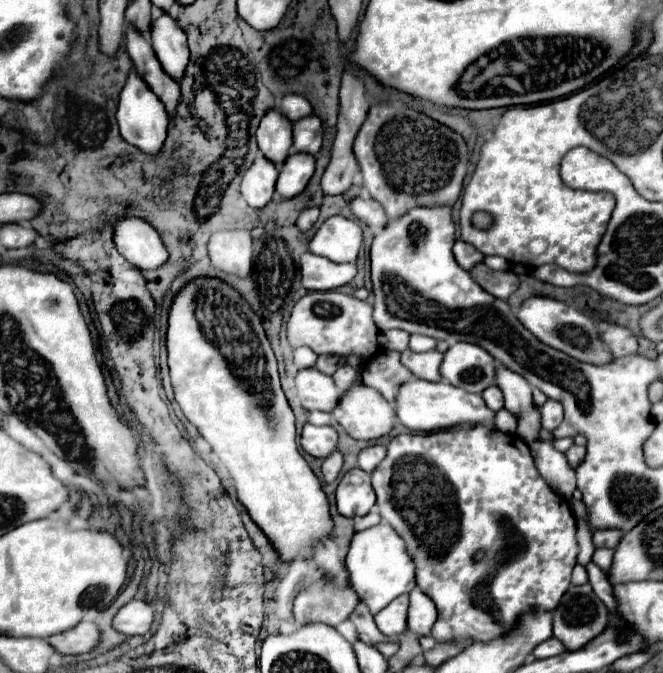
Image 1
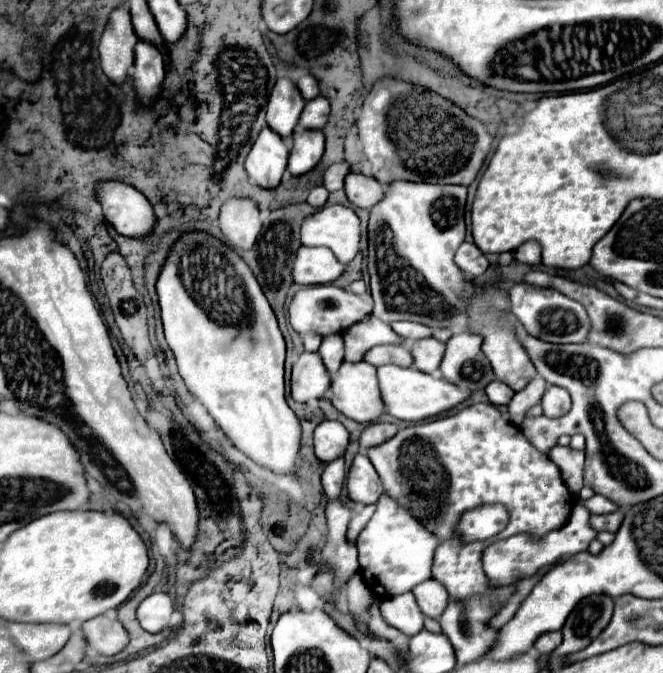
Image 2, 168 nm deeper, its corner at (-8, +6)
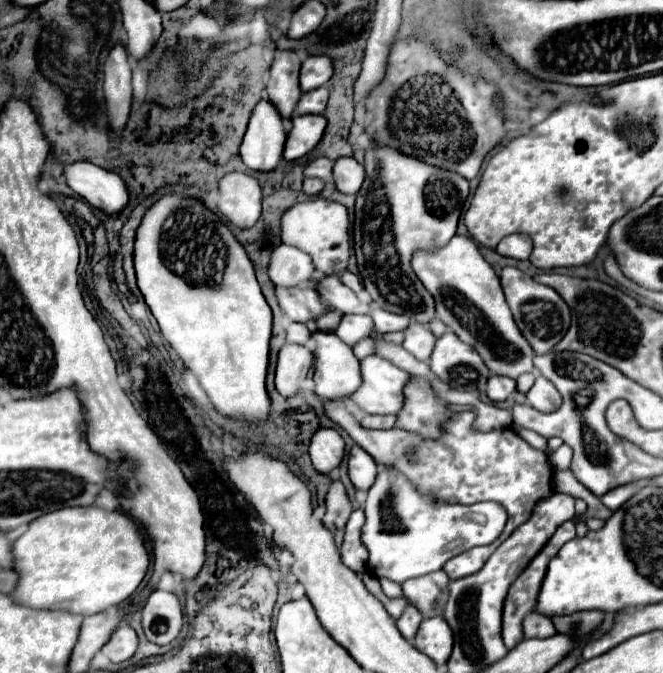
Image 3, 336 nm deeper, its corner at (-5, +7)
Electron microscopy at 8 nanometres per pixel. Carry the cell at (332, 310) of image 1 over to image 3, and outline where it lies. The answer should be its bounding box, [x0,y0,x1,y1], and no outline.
[275,287,327,323]

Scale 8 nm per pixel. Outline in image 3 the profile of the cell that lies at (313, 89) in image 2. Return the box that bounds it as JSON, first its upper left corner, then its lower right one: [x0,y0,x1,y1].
[301,55,333,93]

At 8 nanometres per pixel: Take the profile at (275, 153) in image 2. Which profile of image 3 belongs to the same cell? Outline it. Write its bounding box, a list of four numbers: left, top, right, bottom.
[241,99,287,171]

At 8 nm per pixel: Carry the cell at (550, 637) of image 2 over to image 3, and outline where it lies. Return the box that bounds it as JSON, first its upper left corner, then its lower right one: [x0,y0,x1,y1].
[523,613,555,637]

